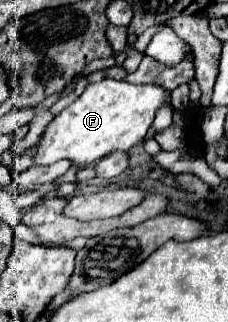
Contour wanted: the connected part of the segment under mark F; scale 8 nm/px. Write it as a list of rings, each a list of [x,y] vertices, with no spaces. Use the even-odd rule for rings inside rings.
[[[112,78],[88,84],[86,90],[48,124],[34,164],[52,164],[68,158],[74,164],[84,166],[112,154],[114,150],[128,152],[144,140],[156,112],[168,104],[170,90],[158,84],[130,84],[126,80]]]

